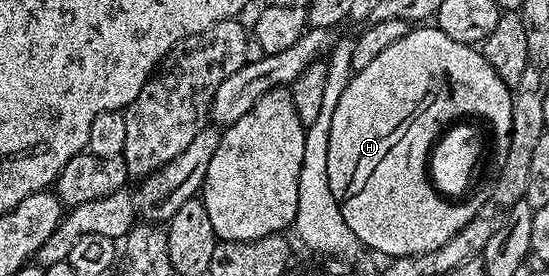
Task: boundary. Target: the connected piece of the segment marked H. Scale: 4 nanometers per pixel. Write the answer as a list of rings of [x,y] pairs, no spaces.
[[[434,25],[416,26],[401,41],[393,41],[393,45],[389,45],[389,49],[384,49],[378,57],[373,57],[373,61],[369,61],[369,65],[365,65],[365,69],[352,74],[345,93],[341,93],[341,101],[337,101],[337,109],[333,109],[333,125],[329,125],[329,189],[333,189],[333,197],[337,197],[337,205],[341,209],[341,217],[345,217],[345,225],[349,225],[349,229],[353,229],[353,233],[357,233],[357,237],[368,251],[379,257],[382,255],[398,257],[431,253],[433,249],[441,249],[441,245],[445,245],[445,241],[449,241],[449,237],[453,237],[453,233],[461,230],[475,216],[477,207],[474,202],[472,204],[470,201],[450,203],[437,196],[432,190],[428,190],[427,183],[424,183],[424,152],[432,137],[437,137],[440,130],[444,128],[444,124],[447,124],[452,116],[461,114],[488,116],[495,122],[497,130],[503,136],[510,136],[513,125],[512,94],[512,88],[505,86],[501,77],[497,77],[493,65],[489,65],[489,61],[485,61],[483,52],[478,46],[453,41],[453,37],[449,37],[442,29]]]

